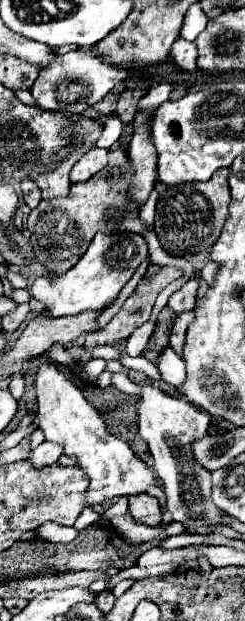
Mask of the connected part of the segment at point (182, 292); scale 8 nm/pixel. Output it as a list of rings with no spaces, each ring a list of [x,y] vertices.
[[[197,276],[189,278],[177,292],[171,294],[171,298],[169,298],[169,308],[173,308],[177,314],[187,312],[187,310],[193,310],[193,308],[195,308],[197,288],[199,288],[199,278],[197,278]]]

